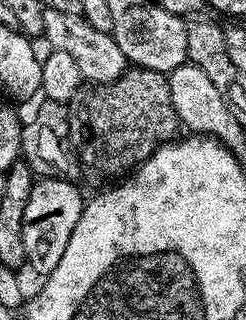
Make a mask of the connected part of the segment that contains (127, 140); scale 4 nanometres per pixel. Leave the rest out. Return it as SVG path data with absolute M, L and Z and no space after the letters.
M129 67L119 79L106 85L93 85L90 90L85 97L85 121L89 124L89 138L86 139L81 153L79 149L81 177L87 184L104 186L108 177L121 179L132 174L160 145L168 145L178 136L179 122L171 103L171 87L166 74Z

